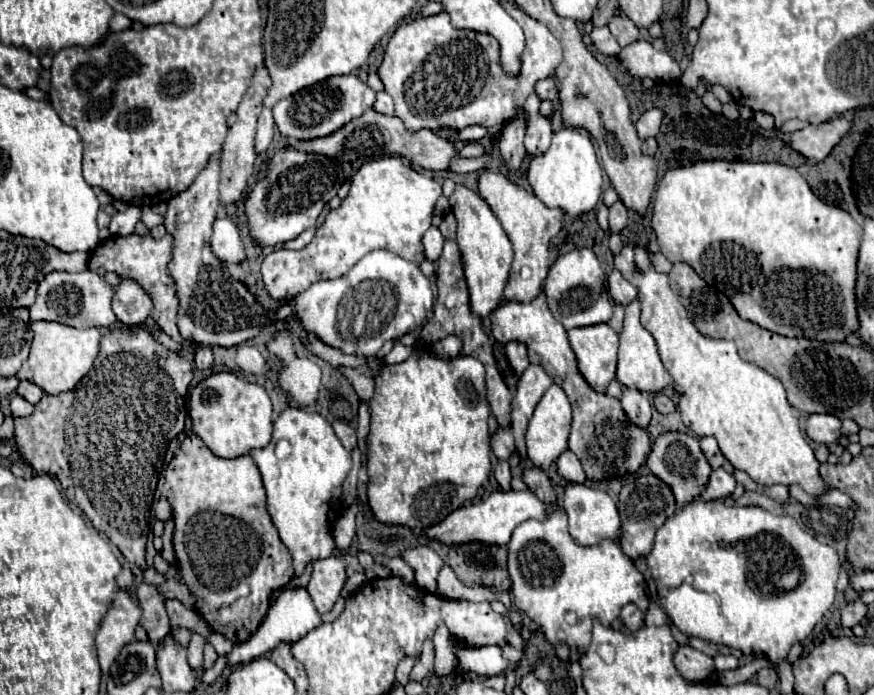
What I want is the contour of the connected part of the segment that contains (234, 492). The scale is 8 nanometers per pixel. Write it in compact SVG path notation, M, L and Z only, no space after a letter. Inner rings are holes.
M188 435L182 445L180 445L180 451L178 455L174 455L164 471L164 489L162 489L162 497L168 499L170 507L172 507L172 519L176 523L176 529L174 529L174 553L176 553L176 565L180 569L180 577L182 577L182 583L190 589L190 593L194 595L196 603L194 603L194 609L202 615L202 619L210 625L210 629L214 633L222 633L226 639L230 639L234 645L238 643L244 643L256 629L258 625L264 621L266 617L266 611L270 607L270 597L274 591L286 587L290 583L290 579L294 577L294 569L292 569L292 555L288 553L286 545L280 541L278 537L278 531L274 527L274 523L270 521L270 515L266 511L266 491L262 487L262 477L260 477L260 471L256 467L256 463L252 461L250 455L242 455L242 457L236 457L236 459L222 459L222 457L216 457L206 445L204 441L198 437L198 435Z

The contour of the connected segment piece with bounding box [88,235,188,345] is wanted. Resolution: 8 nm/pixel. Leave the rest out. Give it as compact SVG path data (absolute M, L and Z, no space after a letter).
M130 235L130 237L110 237L106 241L102 241L88 263L88 269L104 275L108 271L118 273L120 277L130 277L136 283L140 283L146 293L152 297L154 301L154 311L152 317L156 319L156 323L162 327L164 333L168 333L174 341L186 345L188 341L184 337L180 337L178 327L176 327L176 313L178 313L178 301L176 301L176 285L172 281L172 277L168 277L168 261L172 259L172 235L166 235L162 239L152 239L150 235L140 237L140 235Z

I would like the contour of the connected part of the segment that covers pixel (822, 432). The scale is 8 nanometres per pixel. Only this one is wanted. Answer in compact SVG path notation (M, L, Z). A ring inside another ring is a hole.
M810 415L806 423L806 435L816 443L830 445L842 435L840 427L842 423L834 415Z

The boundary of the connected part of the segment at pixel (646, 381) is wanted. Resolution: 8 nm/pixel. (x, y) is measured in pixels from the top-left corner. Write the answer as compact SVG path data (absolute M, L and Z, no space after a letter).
M634 299L624 309L626 309L626 317L624 317L624 329L620 333L618 373L616 373L616 377L622 385L634 387L634 389L640 389L640 391L646 391L646 393L658 393L658 391L662 391L664 387L668 387L672 383L672 377L660 361L654 337L640 325L640 301Z

